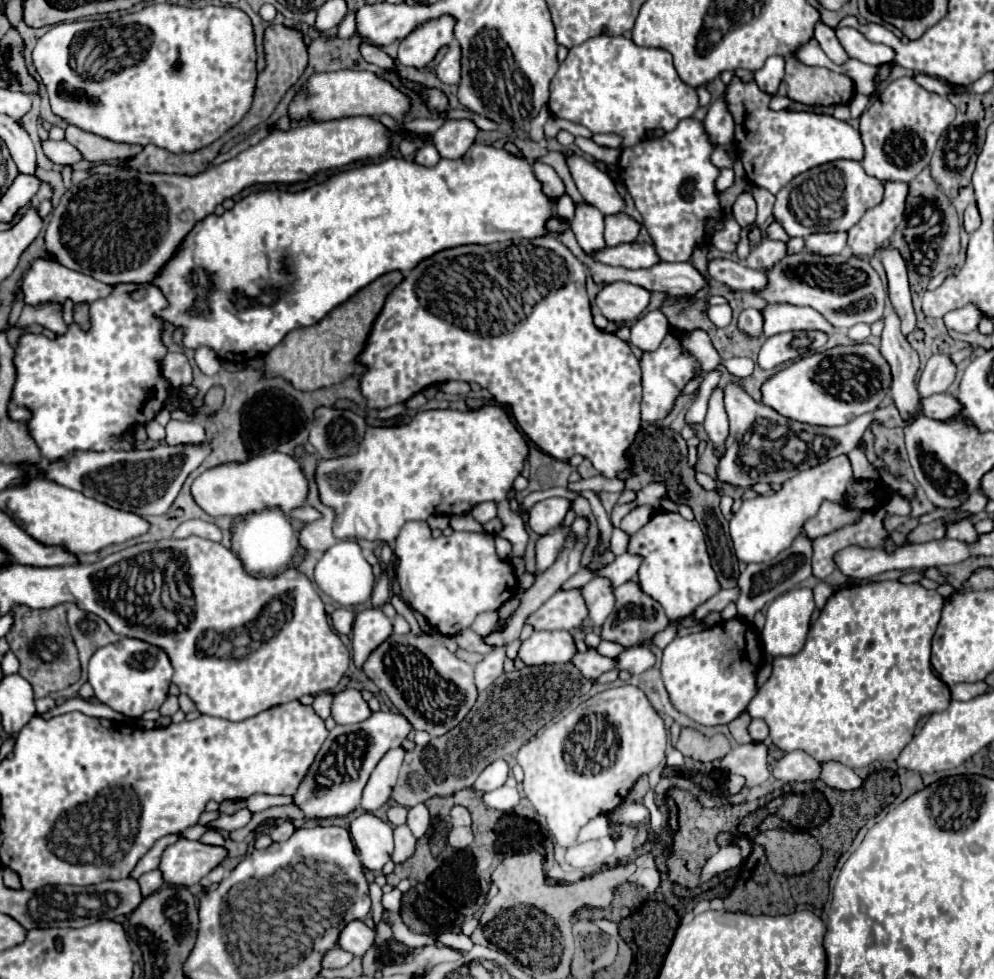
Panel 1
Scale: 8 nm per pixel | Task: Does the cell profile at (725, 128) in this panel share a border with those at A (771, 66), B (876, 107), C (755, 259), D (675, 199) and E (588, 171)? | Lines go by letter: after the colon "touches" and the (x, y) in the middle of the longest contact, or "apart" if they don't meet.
A: apart
B: apart
C: apart
D: touches (708, 133)
E: apart

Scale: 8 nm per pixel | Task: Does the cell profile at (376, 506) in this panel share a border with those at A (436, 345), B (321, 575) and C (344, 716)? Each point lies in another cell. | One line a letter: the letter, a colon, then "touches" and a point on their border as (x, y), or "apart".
A: touches (513, 420)
B: touches (350, 538)
C: apart

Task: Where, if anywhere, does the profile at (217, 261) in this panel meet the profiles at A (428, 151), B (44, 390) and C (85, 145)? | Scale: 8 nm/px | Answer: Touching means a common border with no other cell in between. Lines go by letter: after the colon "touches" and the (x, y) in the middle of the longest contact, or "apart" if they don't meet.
A: touches (423, 165)
B: touches (166, 299)
C: apart

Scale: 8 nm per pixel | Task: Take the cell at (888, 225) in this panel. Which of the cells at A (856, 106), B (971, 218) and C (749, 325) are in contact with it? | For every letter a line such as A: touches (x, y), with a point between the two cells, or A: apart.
A: apart
B: apart
C: apart

